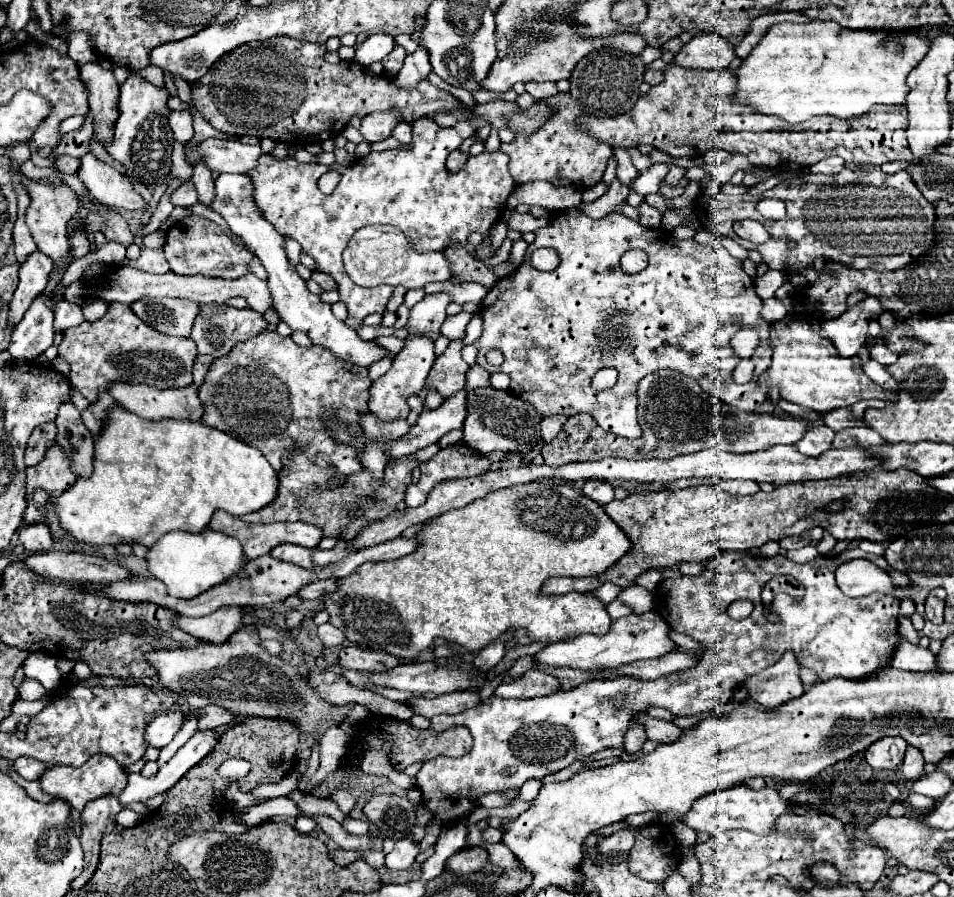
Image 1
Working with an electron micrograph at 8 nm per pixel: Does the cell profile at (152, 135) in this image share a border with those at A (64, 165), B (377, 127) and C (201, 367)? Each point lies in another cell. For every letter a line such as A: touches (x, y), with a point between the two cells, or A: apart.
A: apart
B: apart
C: apart

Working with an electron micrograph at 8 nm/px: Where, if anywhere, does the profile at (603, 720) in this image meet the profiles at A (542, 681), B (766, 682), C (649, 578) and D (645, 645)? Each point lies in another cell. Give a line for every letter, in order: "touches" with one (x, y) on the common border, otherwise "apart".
A: touches (528, 698)
B: touches (774, 663)
C: touches (658, 585)
D: touches (663, 617)

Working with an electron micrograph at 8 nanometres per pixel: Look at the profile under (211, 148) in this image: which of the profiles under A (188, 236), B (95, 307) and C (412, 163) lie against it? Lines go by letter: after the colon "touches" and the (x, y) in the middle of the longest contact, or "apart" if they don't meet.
A: apart
B: apart
C: touches (256, 164)

